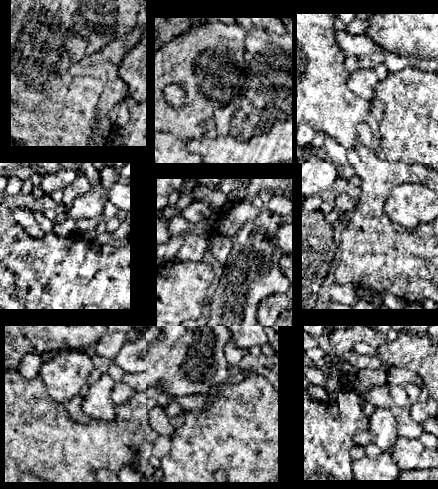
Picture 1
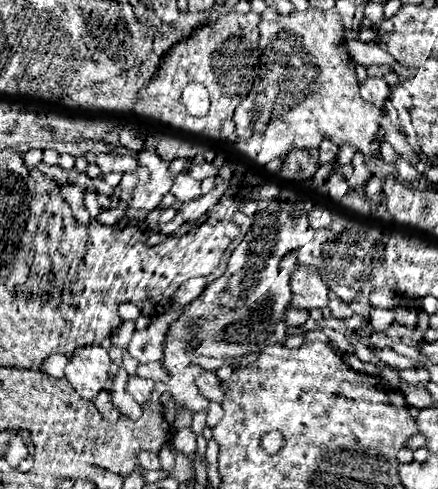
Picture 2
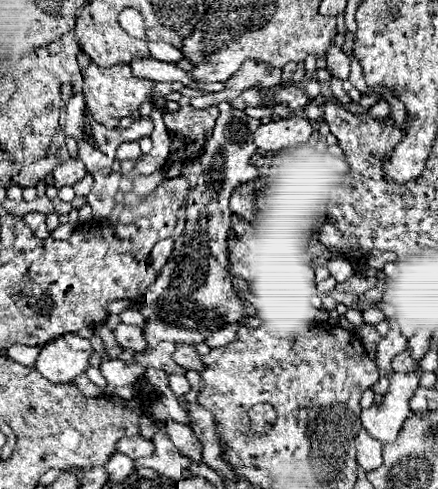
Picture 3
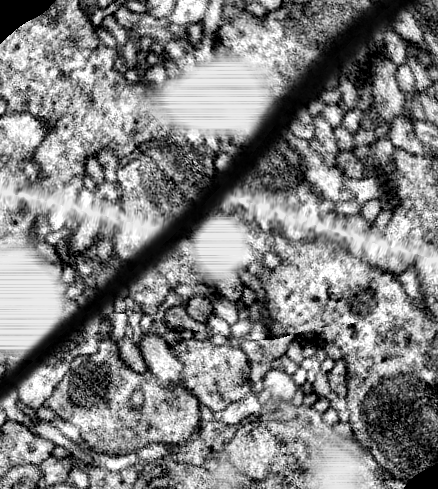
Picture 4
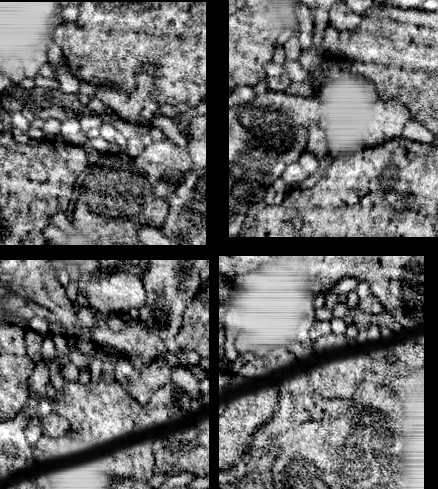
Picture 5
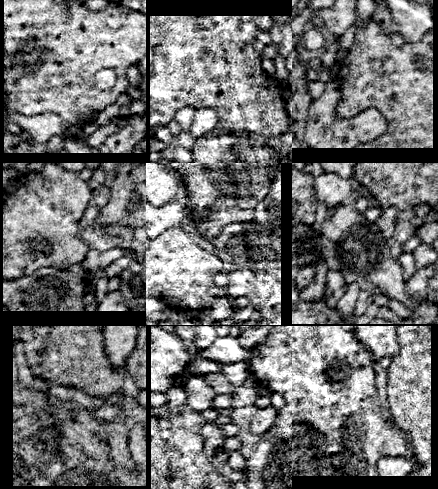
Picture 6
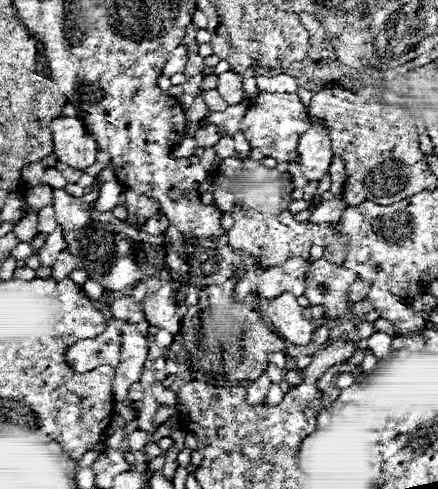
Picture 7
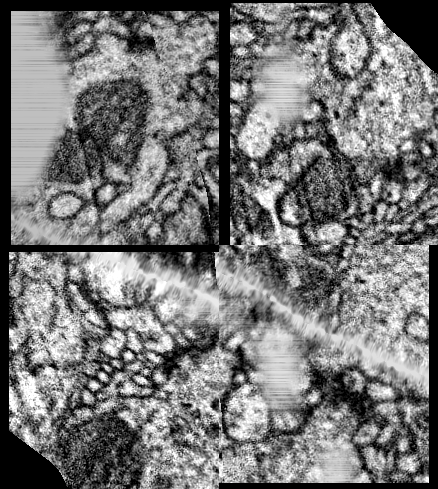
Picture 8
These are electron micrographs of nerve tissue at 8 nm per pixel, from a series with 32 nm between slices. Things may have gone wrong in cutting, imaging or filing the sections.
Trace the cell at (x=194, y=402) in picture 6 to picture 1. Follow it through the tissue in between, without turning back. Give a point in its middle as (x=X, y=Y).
(x=61, y=180)

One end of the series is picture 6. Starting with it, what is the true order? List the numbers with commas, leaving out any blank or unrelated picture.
6, 7, 4, 5, 3, 8, 2, 1

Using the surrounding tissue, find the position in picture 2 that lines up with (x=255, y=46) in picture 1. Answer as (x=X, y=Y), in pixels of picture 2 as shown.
(x=269, y=29)

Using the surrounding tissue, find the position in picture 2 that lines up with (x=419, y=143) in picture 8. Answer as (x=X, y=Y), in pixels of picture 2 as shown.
(x=437, y=311)

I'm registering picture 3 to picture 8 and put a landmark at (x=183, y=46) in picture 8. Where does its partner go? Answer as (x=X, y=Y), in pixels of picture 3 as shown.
(x=308, y=35)

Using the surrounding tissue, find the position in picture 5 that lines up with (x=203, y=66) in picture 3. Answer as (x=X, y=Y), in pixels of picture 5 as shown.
(x=180, y=403)

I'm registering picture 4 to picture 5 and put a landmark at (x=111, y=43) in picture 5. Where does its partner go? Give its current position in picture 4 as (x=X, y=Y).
(x=273, y=65)

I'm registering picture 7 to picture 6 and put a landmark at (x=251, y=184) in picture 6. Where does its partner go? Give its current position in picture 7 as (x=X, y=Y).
(x=202, y=321)

